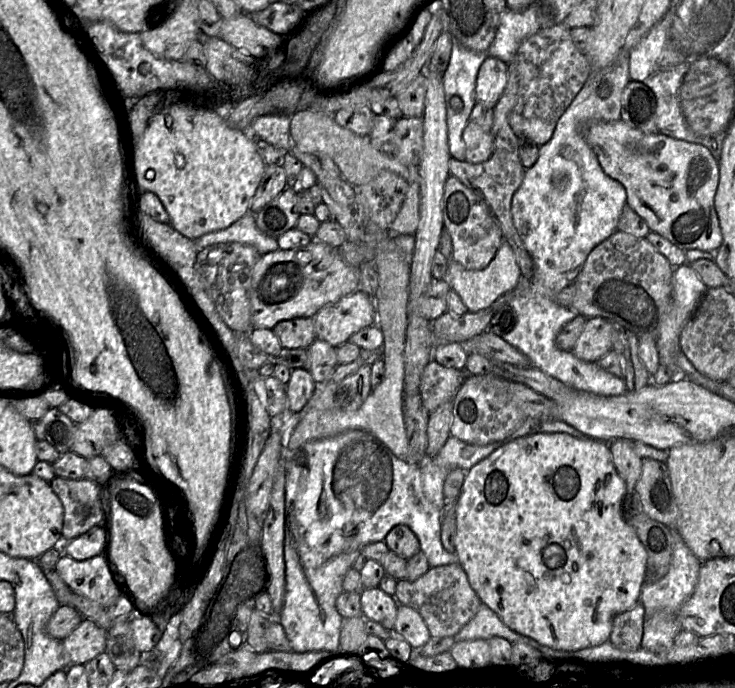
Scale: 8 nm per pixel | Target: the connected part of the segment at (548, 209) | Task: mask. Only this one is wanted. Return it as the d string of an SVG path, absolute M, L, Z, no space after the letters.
M619 54L617 58L607 67L602 69L595 69L591 68L590 71L581 86L578 93L575 95L573 100L571 101L570 105L565 109L562 115L556 122L555 128L553 130L552 136L546 143L538 146L538 158L536 162L528 169L525 169L523 181L517 191L514 193L512 200L511 200L511 216L513 225L519 234L526 250L532 257L532 260L535 265L535 275L533 279L529 280L530 286L528 292L515 292L509 300L504 303L500 308L496 311L494 316L491 318L487 331L491 332L499 337L501 337L504 341L509 343L510 345L517 348L520 352L522 352L530 361L532 367L538 368L544 374L562 382L563 384L574 388L576 390L589 392L595 395L610 397L610 396L618 396L626 392L626 386L624 380L620 377L617 377L603 368L601 368L596 362L587 362L583 361L575 356L572 351L565 351L561 350L556 345L556 336L561 330L561 328L567 324L568 322L572 321L579 313L572 308L564 308L557 304L553 300L553 295L559 293L564 288L571 285L575 279L577 278L578 274L580 273L584 262L591 252L591 250L596 247L599 243L607 239L617 230L617 223L619 216L623 207L626 205L626 191L624 187L616 180L607 176L603 170L601 169L598 160L582 135L582 128L591 121L614 121L620 118L620 97L621 93L625 87L625 85L629 82L628 76L628 58L627 54Z

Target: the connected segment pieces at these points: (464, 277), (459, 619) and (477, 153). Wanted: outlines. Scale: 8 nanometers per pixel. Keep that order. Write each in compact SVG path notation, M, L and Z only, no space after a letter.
M503 240L487 268L481 271L467 270L459 263L450 260L446 279L451 289L459 295L468 312L478 312L490 307L502 296L511 293L517 287L521 277L515 253Z
M459 563L430 568L416 581L398 580L395 599L417 611L431 637L454 637L479 611L482 602L471 588L468 577Z
M469 120L462 138L465 145L465 161L471 164L479 164L486 162L491 157L494 148L490 130L486 130Z

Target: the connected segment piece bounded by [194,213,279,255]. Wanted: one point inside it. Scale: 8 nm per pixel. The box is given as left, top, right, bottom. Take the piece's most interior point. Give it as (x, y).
(245, 231)

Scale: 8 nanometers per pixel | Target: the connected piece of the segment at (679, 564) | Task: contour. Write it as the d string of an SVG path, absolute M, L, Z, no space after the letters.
M672 530L673 558L669 572L659 581L644 584L640 593L640 603L644 607L643 637L641 647L655 654L671 649L681 627L676 613L681 605L693 594L702 565L694 553L685 544L678 532Z

